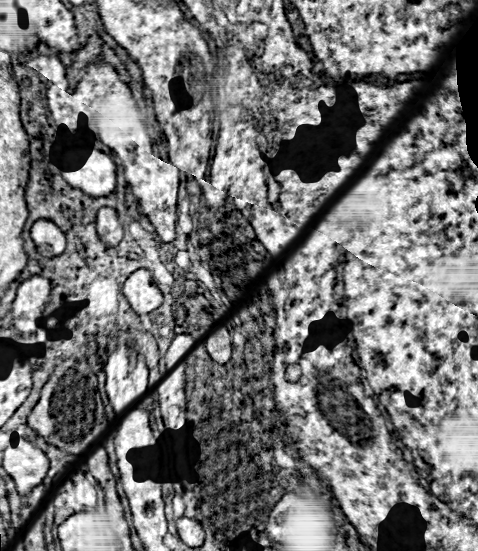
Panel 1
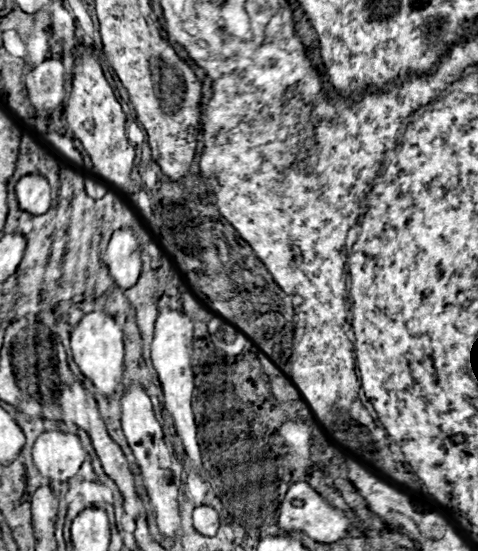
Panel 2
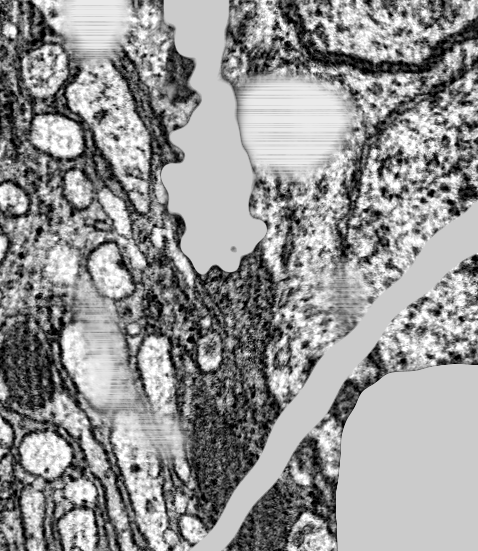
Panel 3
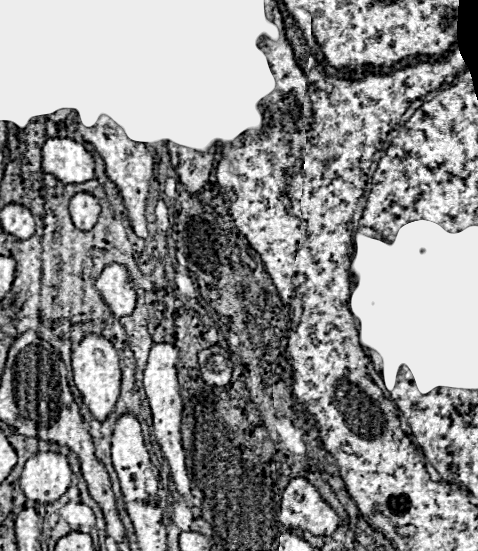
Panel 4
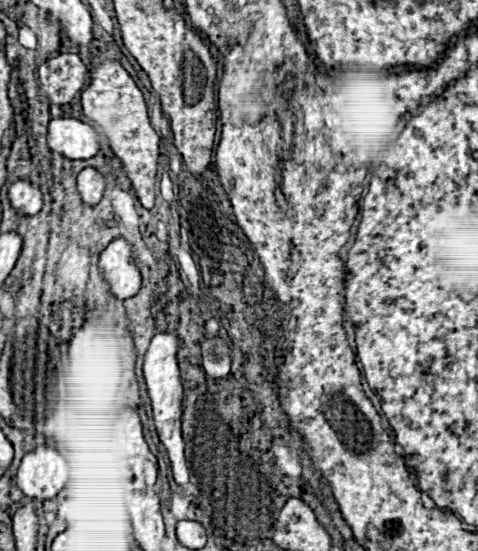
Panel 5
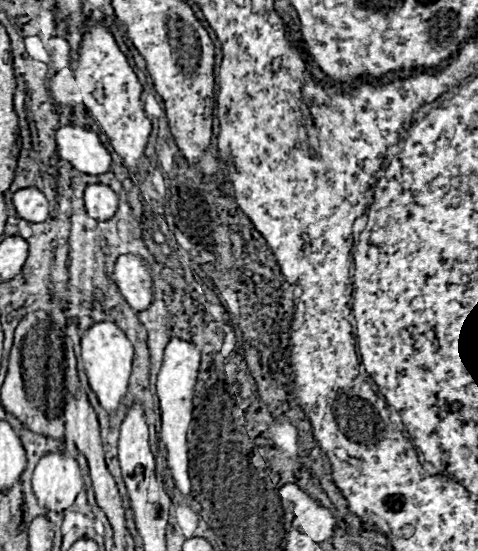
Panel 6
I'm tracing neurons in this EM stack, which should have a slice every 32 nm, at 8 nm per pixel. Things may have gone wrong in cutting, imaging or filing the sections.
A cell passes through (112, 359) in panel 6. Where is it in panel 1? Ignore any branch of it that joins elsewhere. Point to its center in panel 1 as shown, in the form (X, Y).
(127, 387)

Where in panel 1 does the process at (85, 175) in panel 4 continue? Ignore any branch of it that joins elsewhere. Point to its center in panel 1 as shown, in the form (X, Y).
(89, 171)

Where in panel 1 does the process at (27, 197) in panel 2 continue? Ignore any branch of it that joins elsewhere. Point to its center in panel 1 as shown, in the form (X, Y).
(48, 240)

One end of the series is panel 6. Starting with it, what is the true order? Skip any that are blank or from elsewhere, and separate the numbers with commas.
6, 2, 4, 5, 3, 1

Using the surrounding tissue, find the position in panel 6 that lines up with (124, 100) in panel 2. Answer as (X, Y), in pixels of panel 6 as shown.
(139, 68)

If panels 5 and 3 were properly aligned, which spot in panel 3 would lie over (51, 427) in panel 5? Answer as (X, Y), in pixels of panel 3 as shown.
(48, 409)

